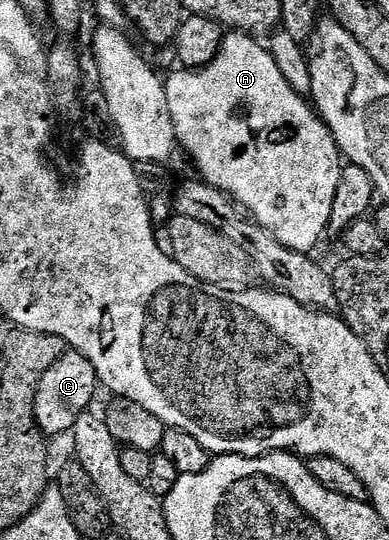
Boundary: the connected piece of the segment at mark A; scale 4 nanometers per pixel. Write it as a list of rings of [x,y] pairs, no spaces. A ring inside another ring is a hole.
[[[228,33],[222,44],[219,45],[214,60],[208,66],[201,70],[180,69],[179,74],[171,74],[165,78],[163,92],[167,97],[167,115],[171,118],[171,128],[175,131],[176,143],[181,147],[181,150],[183,146],[184,152],[188,155],[183,154],[189,159],[190,165],[195,165],[199,169],[197,174],[202,181],[227,194],[236,206],[250,215],[256,226],[261,226],[264,230],[269,231],[277,241],[285,244],[285,248],[311,252],[314,251],[315,246],[315,238],[311,234],[325,234],[328,231],[327,217],[333,206],[333,192],[337,177],[335,137],[331,135],[331,129],[327,127],[327,123],[323,121],[322,117],[309,104],[307,107],[306,102],[299,99],[298,94],[290,88],[291,84],[287,76],[279,70],[272,51],[267,46],[266,48],[258,46],[255,42],[258,41],[250,34]]]

